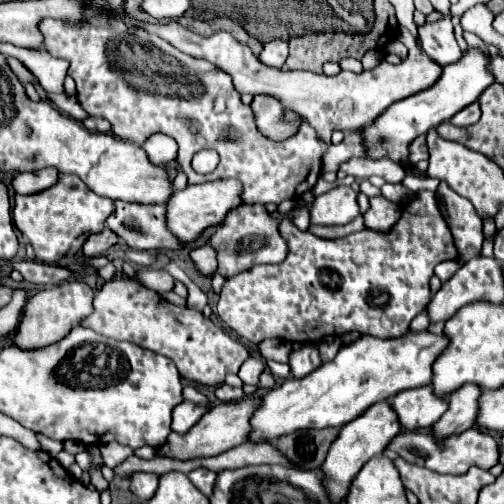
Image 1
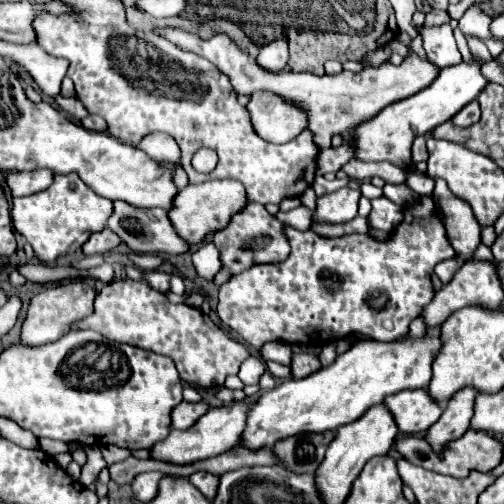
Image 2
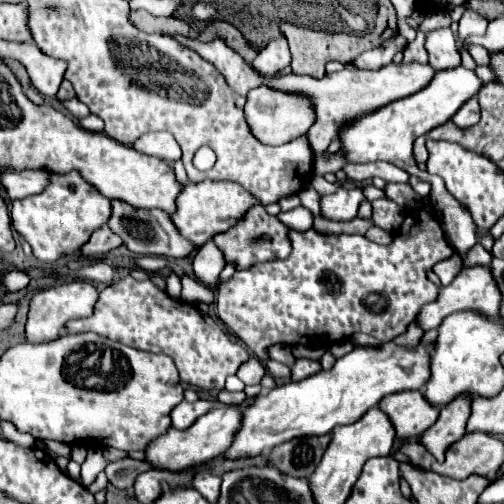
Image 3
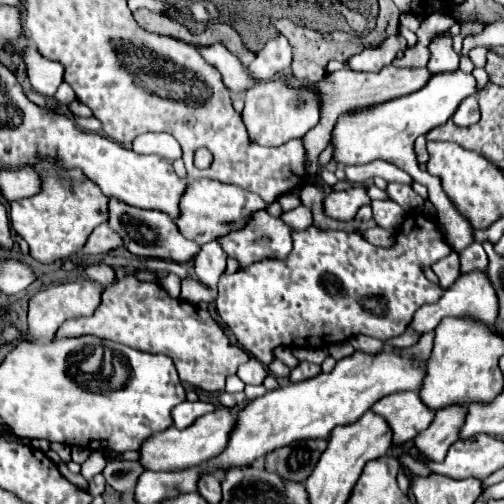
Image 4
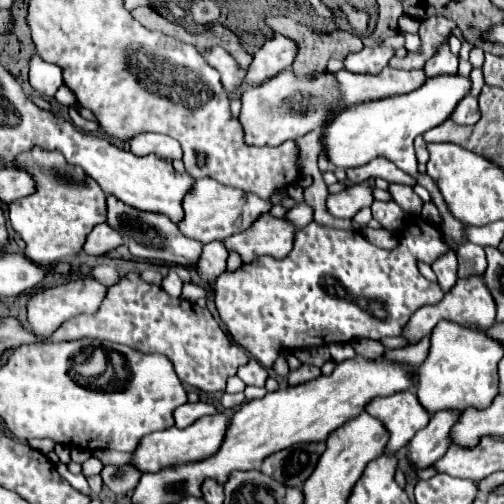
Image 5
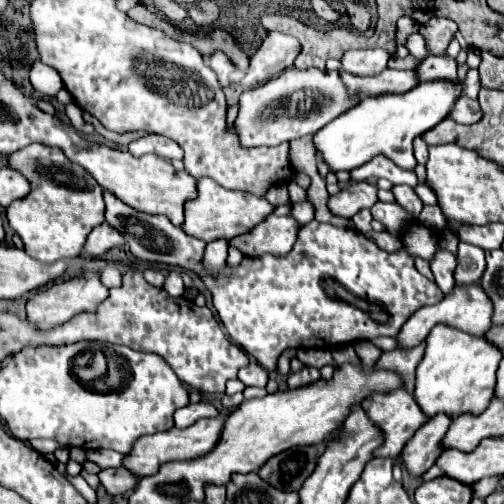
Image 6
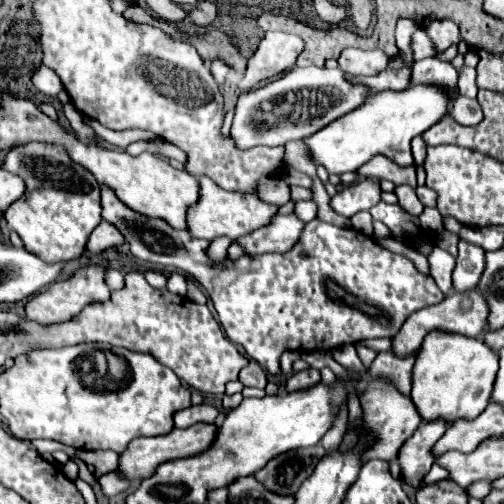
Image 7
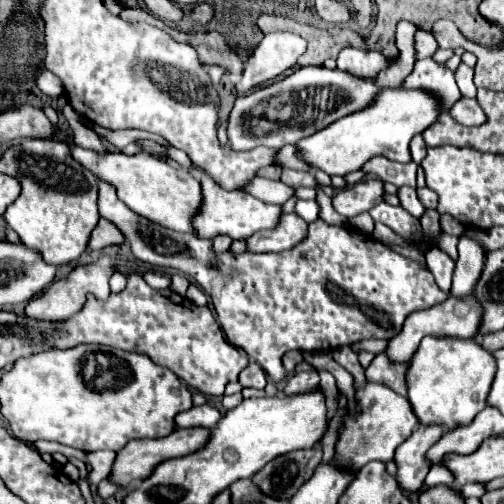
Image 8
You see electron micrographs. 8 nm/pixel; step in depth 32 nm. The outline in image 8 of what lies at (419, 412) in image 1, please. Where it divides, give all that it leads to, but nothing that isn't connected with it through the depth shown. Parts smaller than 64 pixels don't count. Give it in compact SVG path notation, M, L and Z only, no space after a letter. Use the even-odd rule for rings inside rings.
M370 382L364 388L356 390L358 400L358 416L346 416L344 428L340 430L340 440L336 444L336 460L342 464L350 464L354 470L362 468L370 460L390 462L394 458L396 448L412 434L418 426L416 414L412 412L412 404L400 394L396 394L386 384Z

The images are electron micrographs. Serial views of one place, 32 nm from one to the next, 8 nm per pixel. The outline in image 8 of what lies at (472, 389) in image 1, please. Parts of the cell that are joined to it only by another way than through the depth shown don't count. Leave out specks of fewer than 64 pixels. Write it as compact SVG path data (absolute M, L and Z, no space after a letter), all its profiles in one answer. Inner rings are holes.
M422 424L412 432L412 436L400 444L396 450L396 464L398 464L398 474L396 480L400 482L402 490L408 492L418 492L424 484L424 478L430 470L426 452L430 446L434 446L440 436L444 434L444 428L428 426L424 428Z

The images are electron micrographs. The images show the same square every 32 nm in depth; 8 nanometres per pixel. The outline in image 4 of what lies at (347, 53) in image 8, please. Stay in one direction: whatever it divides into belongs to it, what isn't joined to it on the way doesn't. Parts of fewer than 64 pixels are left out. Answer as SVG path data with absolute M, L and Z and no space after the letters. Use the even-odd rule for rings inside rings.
M390 36L378 48L370 48L370 50L364 50L364 52L352 56L348 60L348 66L352 70L378 72L396 58L398 50L404 50L404 48L406 48L406 40L402 36Z

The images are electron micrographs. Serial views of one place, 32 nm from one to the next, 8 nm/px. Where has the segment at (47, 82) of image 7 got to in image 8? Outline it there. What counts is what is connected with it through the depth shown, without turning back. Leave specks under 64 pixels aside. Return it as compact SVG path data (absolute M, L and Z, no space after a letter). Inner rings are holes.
M42 70L36 78L36 86L46 94L46 96L52 96L52 98L58 98L64 90L62 90L62 82L58 76L54 76L52 72L48 70Z

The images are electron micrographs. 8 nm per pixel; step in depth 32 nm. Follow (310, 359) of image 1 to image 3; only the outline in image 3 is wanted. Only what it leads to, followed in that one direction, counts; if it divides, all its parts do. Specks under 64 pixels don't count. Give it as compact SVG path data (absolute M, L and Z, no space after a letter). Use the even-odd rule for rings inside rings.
M296 358L294 366L292 366L292 380L304 380L320 370L322 370L320 362L310 360L310 358Z

